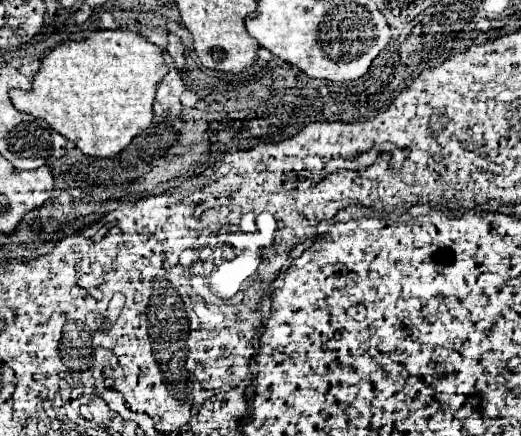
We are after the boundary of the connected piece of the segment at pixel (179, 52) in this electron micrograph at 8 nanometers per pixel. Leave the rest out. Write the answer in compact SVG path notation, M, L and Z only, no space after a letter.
M168 33L168 47L166 47L166 51L174 57L178 71L184 71L186 69L186 65L184 65L184 45L182 45L182 41L180 41L180 37L176 33Z

